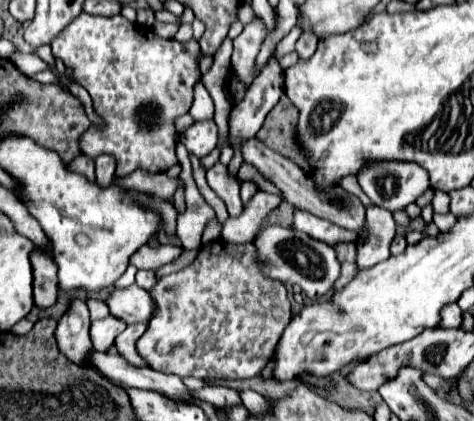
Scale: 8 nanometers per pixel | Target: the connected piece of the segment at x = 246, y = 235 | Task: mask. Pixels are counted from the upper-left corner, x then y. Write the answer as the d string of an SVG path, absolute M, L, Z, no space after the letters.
M258 190L254 194L254 198L248 204L244 204L244 210L238 218L228 218L222 224L220 236L226 242L234 242L234 244L252 242L254 236L258 234L262 222L266 220L266 216L272 210L276 210L280 204L282 204L280 196L272 196L272 194L266 194L266 192Z

